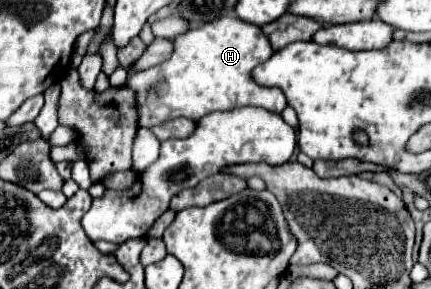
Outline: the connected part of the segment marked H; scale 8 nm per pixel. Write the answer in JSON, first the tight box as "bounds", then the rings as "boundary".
{"bounds":[126,16,286,128],"boundary":[[[234,16],[226,18],[216,18],[212,22],[206,22],[198,28],[190,28],[184,34],[174,38],[174,50],[172,56],[162,62],[160,66],[152,66],[144,72],[134,72],[126,80],[126,88],[130,88],[136,94],[136,110],[140,116],[138,126],[140,128],[150,128],[162,122],[168,122],[172,118],[190,118],[190,120],[200,120],[204,114],[216,112],[216,110],[232,110],[240,106],[260,106],[264,110],[280,114],[286,108],[286,98],[282,90],[276,88],[260,88],[252,82],[250,72],[258,64],[266,62],[274,54],[268,38],[264,38],[264,32],[256,28],[250,22],[244,22]]]}

